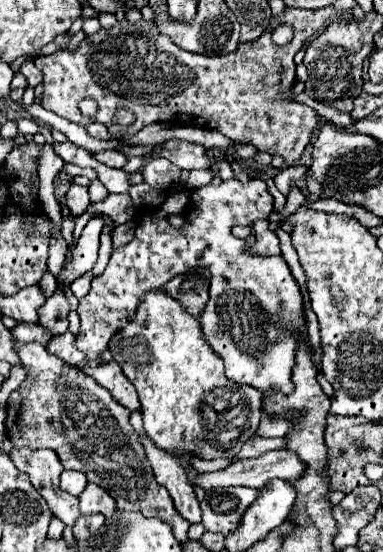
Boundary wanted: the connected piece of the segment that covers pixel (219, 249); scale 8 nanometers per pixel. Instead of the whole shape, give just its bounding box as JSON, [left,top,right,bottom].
[74,178,306,394]

